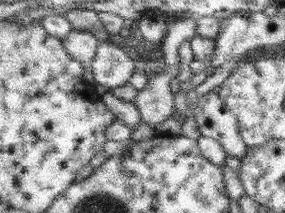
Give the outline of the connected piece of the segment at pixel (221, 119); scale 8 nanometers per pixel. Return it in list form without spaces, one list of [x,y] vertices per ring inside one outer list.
[[[211,90],[201,97],[194,118],[201,136],[218,140],[227,154],[236,159],[246,158],[249,146],[241,135],[238,117],[229,109],[217,90]]]

